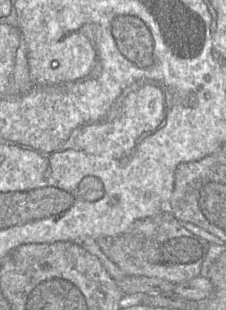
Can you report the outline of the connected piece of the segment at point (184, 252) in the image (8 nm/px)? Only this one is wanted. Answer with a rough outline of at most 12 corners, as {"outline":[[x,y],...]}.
{"outline":[[171,211],[95,240],[125,275],[200,275],[210,243]]}

